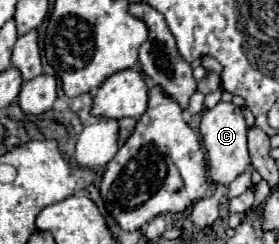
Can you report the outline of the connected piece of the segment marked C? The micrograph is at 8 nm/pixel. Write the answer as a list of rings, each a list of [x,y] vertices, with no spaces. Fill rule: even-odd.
[[[217,103],[213,109],[209,109],[199,125],[199,131],[203,135],[203,147],[207,153],[207,167],[209,167],[209,175],[215,183],[221,185],[229,185],[231,181],[235,181],[251,163],[249,153],[247,153],[247,123],[245,117],[241,113],[239,107],[235,107],[233,103]]]

